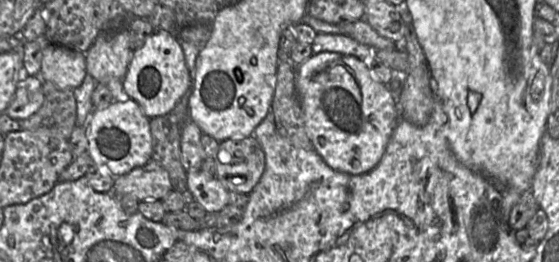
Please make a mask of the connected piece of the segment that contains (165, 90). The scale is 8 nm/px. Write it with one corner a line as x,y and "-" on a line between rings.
155,31
144,45
133,51
123,80
125,93
138,103
149,119
168,114
189,89
190,71
176,34

